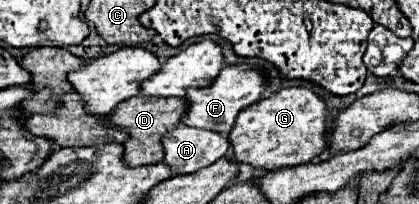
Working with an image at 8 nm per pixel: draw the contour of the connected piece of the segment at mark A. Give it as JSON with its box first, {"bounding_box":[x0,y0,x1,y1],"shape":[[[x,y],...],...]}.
{"bounding_box":[162,124,230,174],"shape":[[[180,124],[162,136],[162,146],[164,164],[170,166],[172,174],[192,174],[222,158],[230,142],[216,132]]]}

